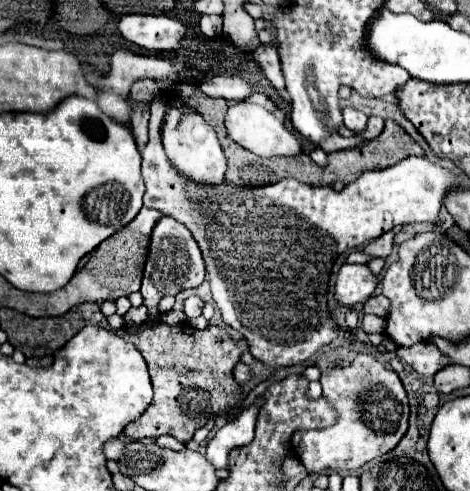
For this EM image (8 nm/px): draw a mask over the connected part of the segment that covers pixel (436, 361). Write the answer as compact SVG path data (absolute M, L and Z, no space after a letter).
M418 342L410 348L400 348L396 354L424 378L434 376L448 364L448 358L444 354L436 354L436 346L432 342Z

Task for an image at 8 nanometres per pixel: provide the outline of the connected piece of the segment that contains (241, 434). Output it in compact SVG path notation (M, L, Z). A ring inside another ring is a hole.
M258 396L252 406L244 408L232 422L222 426L216 436L208 442L208 452L206 458L216 466L224 468L228 464L228 454L234 450L238 444L246 446L254 438L254 426L256 426L256 416L260 412L262 396Z

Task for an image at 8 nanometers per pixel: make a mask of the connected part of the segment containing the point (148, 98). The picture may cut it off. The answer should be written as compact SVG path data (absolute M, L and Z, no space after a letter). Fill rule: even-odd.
M144 79L132 85L129 96L136 101L150 103L159 92L159 88L155 81Z

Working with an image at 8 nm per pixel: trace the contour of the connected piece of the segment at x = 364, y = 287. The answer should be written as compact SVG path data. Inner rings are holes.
M344 264L336 278L334 298L340 306L354 308L374 294L376 284L376 276L364 264Z

